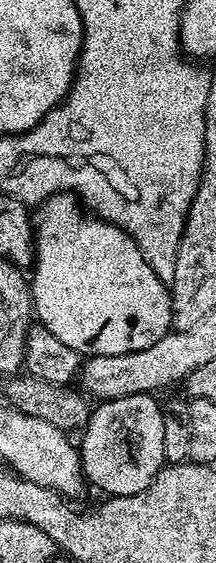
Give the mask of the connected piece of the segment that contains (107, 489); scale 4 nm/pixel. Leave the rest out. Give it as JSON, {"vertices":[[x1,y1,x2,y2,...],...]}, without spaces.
{"vertices":[[136,394,119,400,101,402,92,407,89,422,83,428,79,438,81,451,81,469,85,471,85,477,102,490,105,496,131,496,135,492,143,492,147,484,166,465,163,456,163,416,165,411,162,403,156,402,153,394]]}

